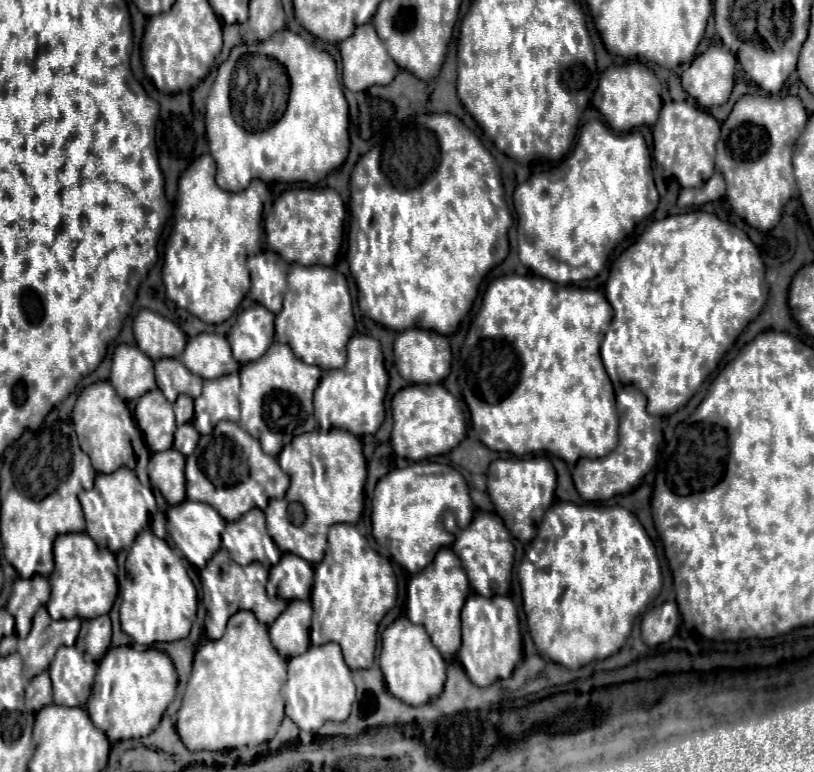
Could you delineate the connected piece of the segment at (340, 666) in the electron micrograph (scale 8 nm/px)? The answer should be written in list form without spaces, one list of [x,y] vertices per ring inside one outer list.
[[[310,645],[302,655],[288,659],[288,679],[282,687],[282,695],[286,703],[286,715],[302,731],[316,731],[326,721],[346,721],[356,697],[356,687],[352,681],[352,673],[342,659],[340,645]]]

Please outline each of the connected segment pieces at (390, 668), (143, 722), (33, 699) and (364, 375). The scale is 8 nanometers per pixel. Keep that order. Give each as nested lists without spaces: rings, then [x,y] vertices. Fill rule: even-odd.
[[[398,617],[382,633],[380,669],[388,691],[408,705],[424,705],[432,697],[438,697],[446,681],[446,663],[440,651],[434,647],[430,635],[422,625],[412,623],[408,617]]]
[[[137,644],[110,647],[108,653],[100,659],[86,711],[92,723],[102,729],[112,743],[146,737],[156,729],[162,713],[174,701],[176,685],[178,677],[166,653]]]
[[[46,671],[36,675],[26,685],[26,703],[30,711],[38,711],[40,707],[46,707],[52,703],[52,681]]]
[[[354,335],[348,343],[348,361],[344,371],[326,371],[320,379],[320,385],[314,391],[314,417],[320,425],[320,431],[328,431],[330,427],[340,427],[352,431],[354,435],[374,435],[384,419],[386,389],[388,389],[388,373],[384,369],[380,341],[368,335]]]

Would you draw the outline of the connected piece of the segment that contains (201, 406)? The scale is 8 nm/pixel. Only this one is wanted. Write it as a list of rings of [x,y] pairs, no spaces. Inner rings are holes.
[[[228,373],[224,377],[204,381],[204,391],[194,400],[194,417],[192,423],[200,435],[213,432],[218,421],[238,421],[240,377],[238,373]]]

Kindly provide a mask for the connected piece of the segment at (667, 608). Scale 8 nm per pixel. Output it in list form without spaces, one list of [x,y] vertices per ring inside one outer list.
[[[666,601],[658,607],[652,607],[640,623],[642,641],[646,645],[660,645],[666,643],[680,625],[680,613],[674,601]]]

